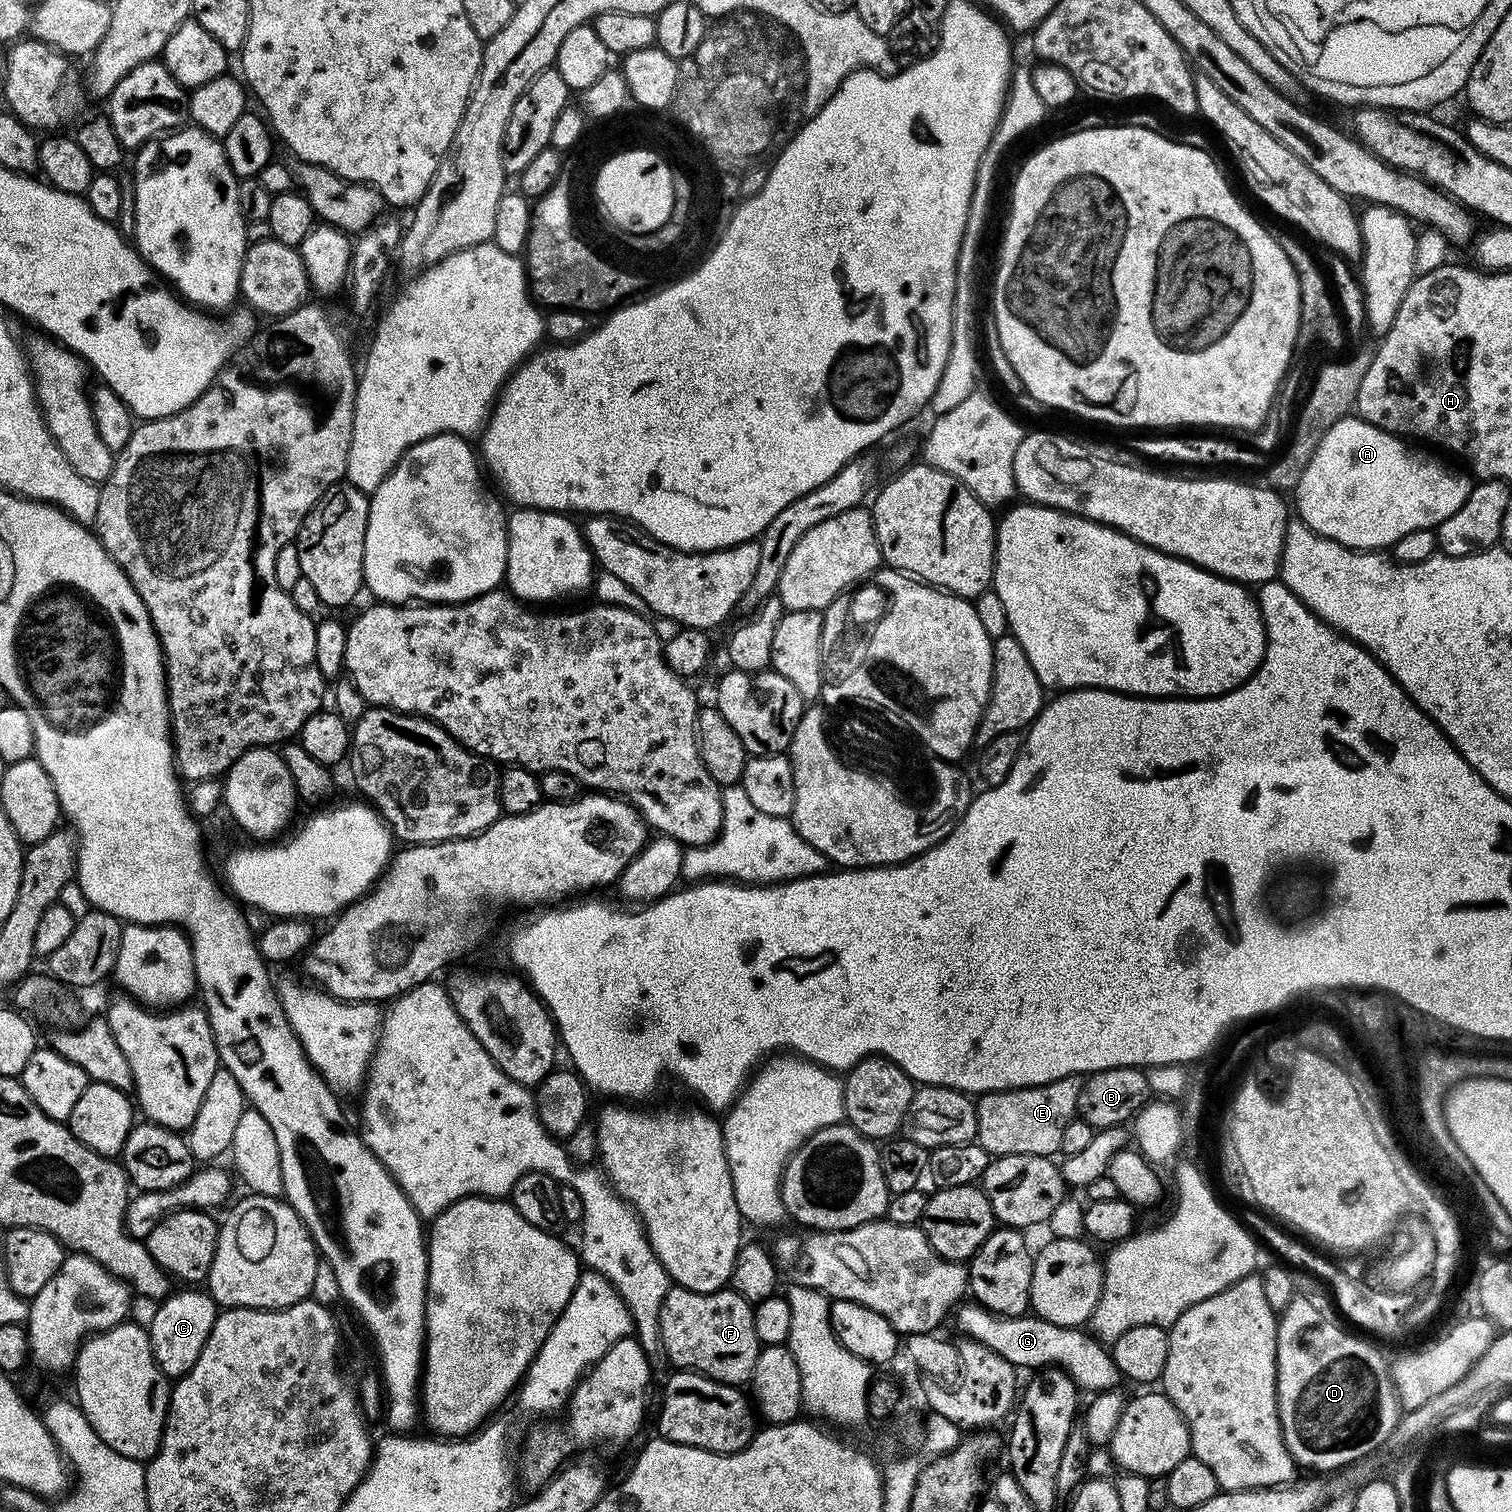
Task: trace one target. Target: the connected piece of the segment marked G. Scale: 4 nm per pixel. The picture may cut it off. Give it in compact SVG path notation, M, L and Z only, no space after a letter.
M975 1302L957 1307L954 1320L955 1316L956 1324L965 1337L980 1341L990 1350L996 1351L1017 1370L1039 1370L1049 1366L1060 1368L1075 1382L1077 1389L1089 1388L1089 1393L1092 1394L1111 1392L1119 1385L1116 1383L1121 1383L1122 1377L1118 1366L1112 1360L1111 1351L1089 1335L1083 1327L1054 1325L1035 1314L1000 1316Z

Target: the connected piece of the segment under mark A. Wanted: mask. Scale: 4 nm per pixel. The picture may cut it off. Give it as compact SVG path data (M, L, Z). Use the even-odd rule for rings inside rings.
M1349 414L1334 422L1314 450L1309 465L1294 489L1299 519L1316 535L1353 550L1388 550L1414 530L1435 529L1463 506L1472 493L1474 480L1467 471L1459 472L1443 464L1438 457L1427 456L1408 444L1411 443L1395 432L1387 432L1356 414Z

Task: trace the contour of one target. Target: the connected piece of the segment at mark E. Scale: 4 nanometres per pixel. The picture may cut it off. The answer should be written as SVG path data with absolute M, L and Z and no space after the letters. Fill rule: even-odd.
M1067 1076L1066 1078L1058 1078L1049 1084L1042 1086L1030 1086L1029 1088L1011 1088L1010 1090L1002 1090L1001 1092L985 1092L975 1101L976 1117L978 1118L978 1126L976 1127L976 1140L988 1151L989 1157L998 1157L1012 1154L1032 1154L1042 1155L1046 1157L1055 1157L1060 1152L1062 1146L1062 1130L1066 1130L1066 1122L1077 1119L1078 1098L1082 1094L1082 1086L1084 1085L1084 1076Z

